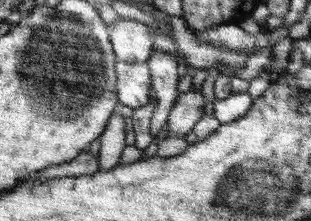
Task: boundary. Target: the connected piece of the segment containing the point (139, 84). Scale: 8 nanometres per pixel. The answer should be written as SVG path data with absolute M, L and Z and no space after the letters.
M116 60L117 99L121 105L137 108L147 104L151 91L151 75L146 62L126 63Z

